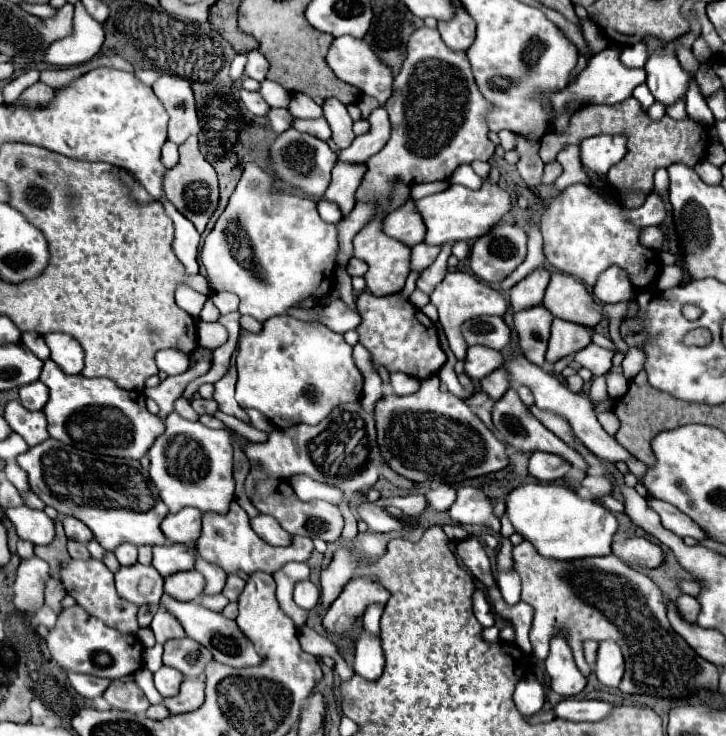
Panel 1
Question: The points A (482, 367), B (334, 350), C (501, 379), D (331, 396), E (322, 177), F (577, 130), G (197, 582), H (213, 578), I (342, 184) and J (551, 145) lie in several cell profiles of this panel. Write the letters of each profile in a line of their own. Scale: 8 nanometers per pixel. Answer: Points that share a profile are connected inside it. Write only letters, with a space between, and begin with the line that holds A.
A
B D
C
E
F J
G
H
I

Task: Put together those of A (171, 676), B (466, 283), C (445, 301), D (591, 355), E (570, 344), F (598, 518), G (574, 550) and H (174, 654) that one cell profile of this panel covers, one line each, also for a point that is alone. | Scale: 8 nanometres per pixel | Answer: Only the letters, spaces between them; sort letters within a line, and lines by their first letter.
A
B C
D
E
F G
H

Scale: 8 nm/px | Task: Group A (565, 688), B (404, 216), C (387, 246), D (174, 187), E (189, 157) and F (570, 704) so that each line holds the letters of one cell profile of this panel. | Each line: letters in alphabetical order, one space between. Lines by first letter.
A
B
C
D E
F

